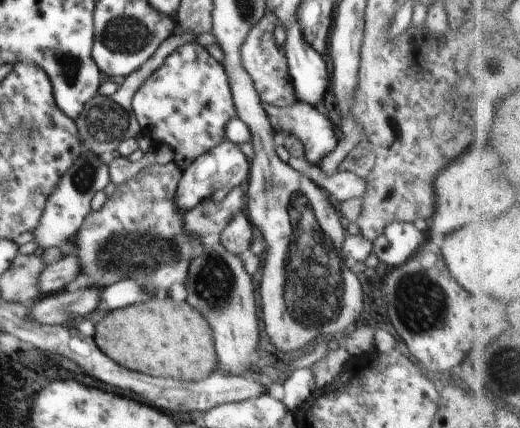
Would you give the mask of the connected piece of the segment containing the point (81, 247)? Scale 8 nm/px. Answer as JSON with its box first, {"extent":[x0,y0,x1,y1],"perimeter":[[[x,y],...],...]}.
{"extent":[74,162,200,291],"perimeter":[[[175,162],[142,165],[139,171],[125,183],[115,186],[113,195],[107,198],[98,211],[91,211],[83,220],[81,229],[74,235],[77,259],[81,273],[89,277],[93,287],[103,287],[122,279],[135,279],[145,291],[169,291],[173,283],[183,283],[189,273],[193,249],[200,244],[197,237],[187,235],[184,213],[175,203],[175,195],[182,171]]]}

